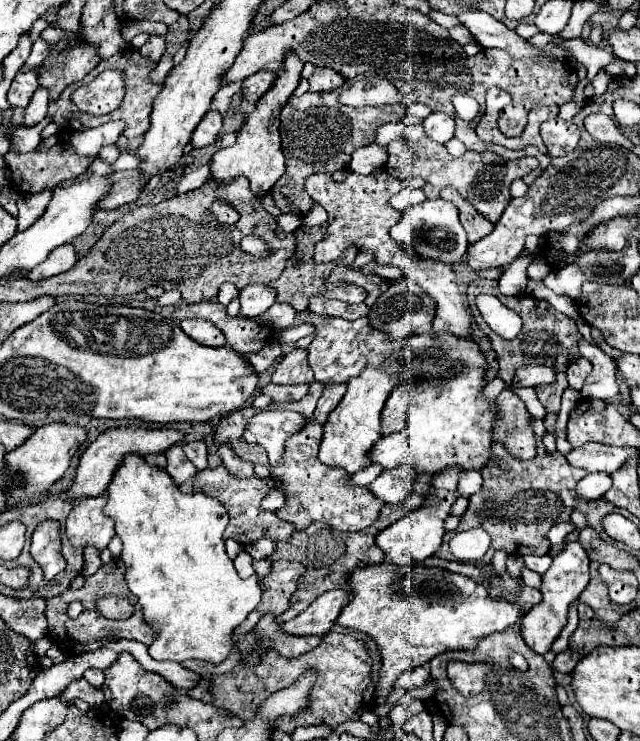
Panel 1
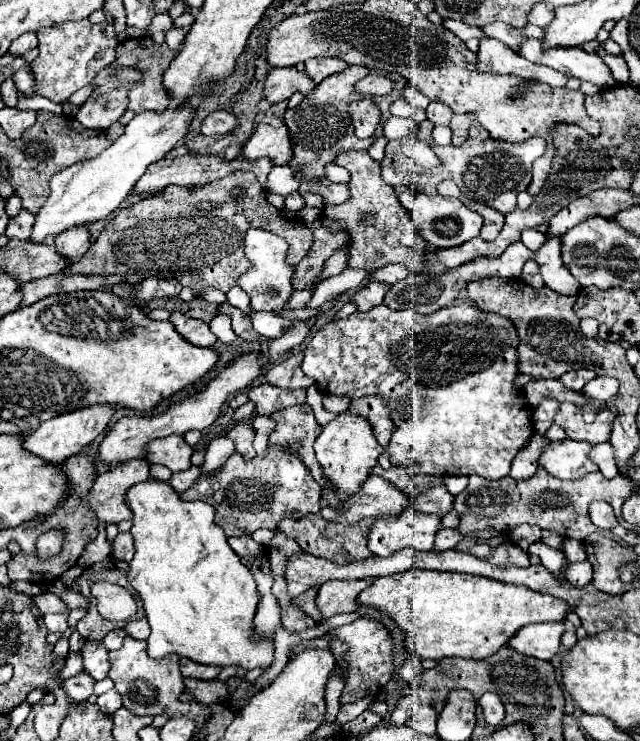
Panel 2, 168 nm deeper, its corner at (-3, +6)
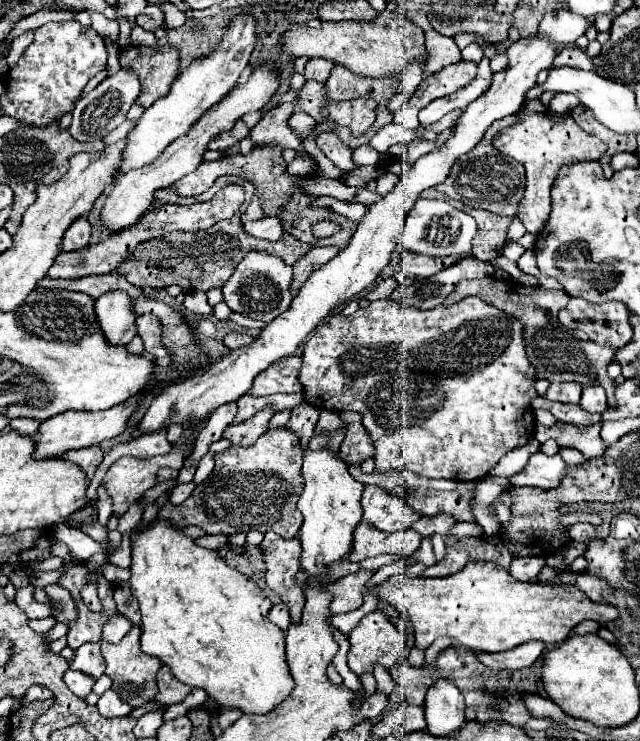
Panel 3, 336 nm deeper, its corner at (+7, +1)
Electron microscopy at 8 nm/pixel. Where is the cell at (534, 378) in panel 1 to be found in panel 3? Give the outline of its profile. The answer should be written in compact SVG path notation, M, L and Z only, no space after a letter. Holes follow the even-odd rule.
M537 397L533 399L533 409L547 409L553 413L553 417L557 421L563 423L571 423L571 425L595 425L601 421L599 413L585 413L579 405L561 405L561 403L553 403L545 397Z

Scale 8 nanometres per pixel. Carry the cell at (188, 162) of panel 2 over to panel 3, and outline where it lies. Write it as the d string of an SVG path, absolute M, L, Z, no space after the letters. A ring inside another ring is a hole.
M255 147L253 151L249 153L237 153L237 155L227 155L219 161L205 161L197 167L197 171L189 173L189 177L183 177L181 181L177 181L177 185L173 185L173 189L179 193L179 195L185 195L185 197L193 197L193 195L199 195L203 191L207 191L215 179L219 177L225 177L225 175L237 175L249 183L255 185L255 191L257 191L257 197L263 201L263 207L273 207L269 215L273 217L279 217L281 223L285 225L283 231L291 233L295 239L303 241L303 243L311 243L311 245L319 245L319 247L325 247L325 245L335 245L339 249L345 249L349 245L349 239L351 235L355 233L355 223L349 223L349 219L337 215L335 211L331 209L325 209L325 207L315 207L311 205L313 203L313 195L307 195L301 187L299 187L299 177L297 175L291 175L287 173L287 163L281 155L281 149L279 147ZM321 219L333 219L337 221L343 229L339 233L335 233L333 237L325 237L325 239L315 239L313 237L313 231L311 231L311 225L315 221L321 221Z

